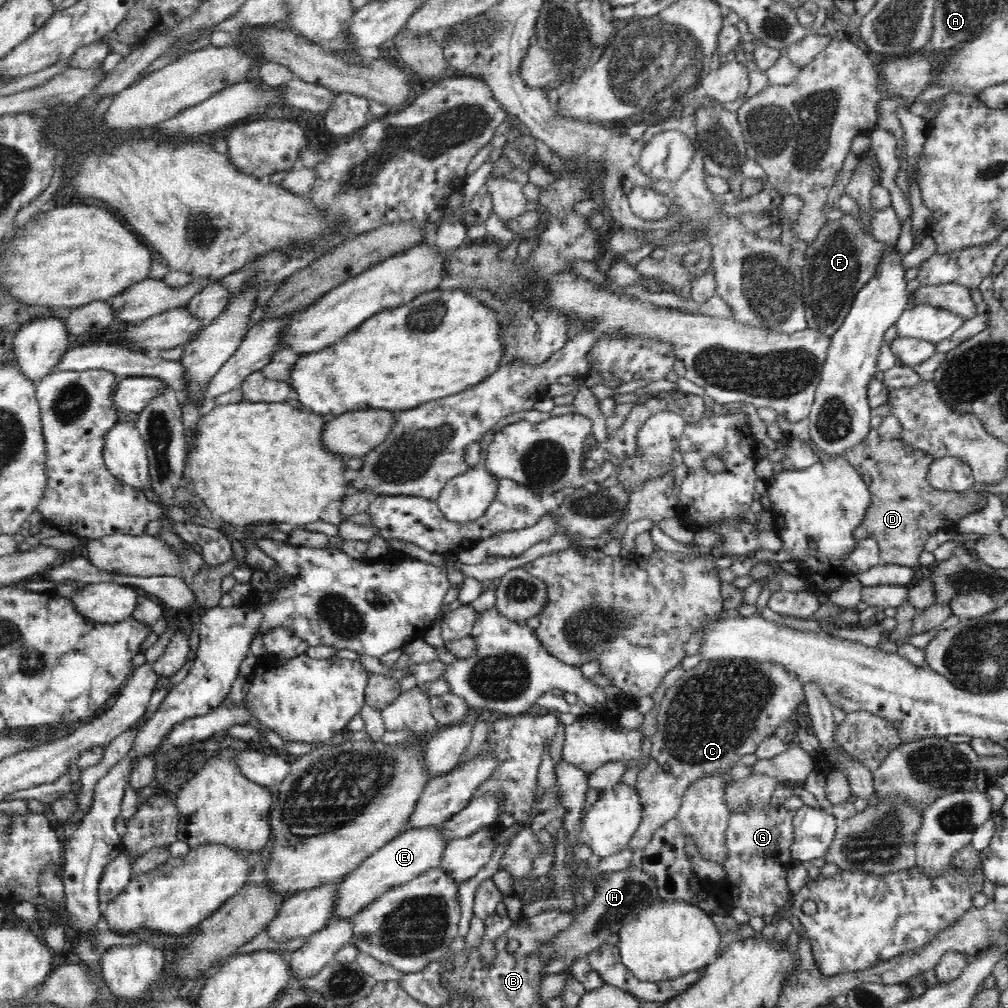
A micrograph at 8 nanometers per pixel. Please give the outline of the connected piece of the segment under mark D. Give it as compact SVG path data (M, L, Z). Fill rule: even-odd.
M872 427L862 443L843 456L860 474L871 493L871 505L864 522L853 532L856 542L874 537L879 546L880 564L919 566L919 558L926 540L940 529L954 529L970 514L981 512L987 498L974 489L946 492L933 488L927 480L929 467L935 460L930 454L914 449L902 437L884 439Z

